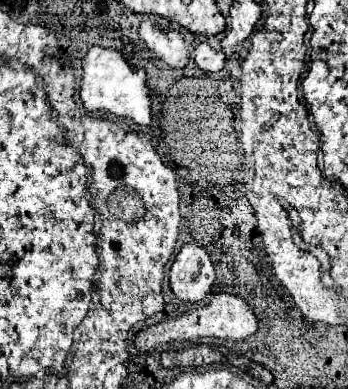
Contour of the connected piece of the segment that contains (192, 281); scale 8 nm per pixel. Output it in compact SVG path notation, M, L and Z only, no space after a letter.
M184 244L170 270L170 288L182 302L200 302L214 282L214 266L204 248Z

